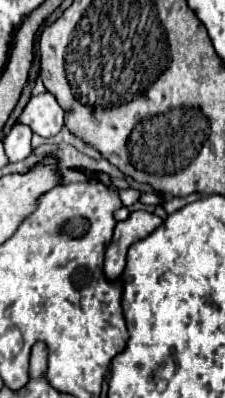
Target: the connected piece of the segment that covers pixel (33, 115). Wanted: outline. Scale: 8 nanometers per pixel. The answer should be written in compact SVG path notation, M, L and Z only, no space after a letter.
M44 92L30 98L22 114L16 118L16 124L26 124L32 128L32 132L48 138L62 130L64 112L56 98L50 92Z

